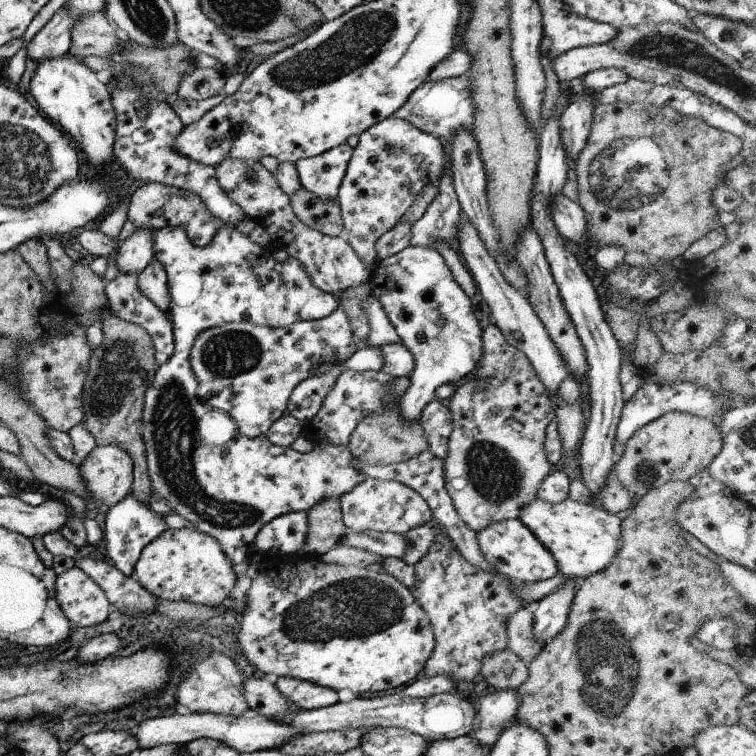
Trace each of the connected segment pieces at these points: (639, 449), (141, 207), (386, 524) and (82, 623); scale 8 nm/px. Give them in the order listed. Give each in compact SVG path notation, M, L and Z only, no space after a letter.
M670 411L639 428L625 442L624 453L615 464L615 477L638 501L652 489L670 481L688 481L718 456L722 435L716 419L702 418L690 413Z
M141 183L137 185L133 192L133 195L131 196L127 218L140 229L146 228L155 230L167 226L182 227L185 229L190 242L199 247L210 244L219 229L224 226L230 226L226 224L222 219L216 218L214 215L212 215L211 212L207 210L206 205L203 203L203 200L200 198L200 196L195 195L194 192L162 183Z
M368 477L350 492L339 498L344 524L350 531L378 531L391 532L403 535L418 528L418 526L429 525L433 518L433 512L429 504L409 486L397 481L381 481Z
M76 565L57 575L55 591L57 603L74 629L96 626L113 610L102 588Z

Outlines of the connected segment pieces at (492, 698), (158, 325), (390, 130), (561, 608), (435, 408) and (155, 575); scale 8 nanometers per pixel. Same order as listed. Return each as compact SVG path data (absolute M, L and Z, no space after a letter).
M499 689L494 694L478 698L475 706L477 715L474 719L475 729L468 735L484 745L493 745L500 734L508 728L507 724L514 722L517 708L519 707L519 695L517 689Z
M118 274L112 282L105 286L105 293L108 310L110 310L111 314L141 326L150 335L155 350L153 357L158 368L167 363L175 351L172 321L168 318L168 314L163 313L139 291L137 275Z
M388 117L373 124L359 136L358 144L353 148L350 162L339 186L337 201L341 206L344 236L370 271L376 268L375 264L378 261L375 249L378 238L400 222L407 208L414 204L414 199L422 187L430 183L437 184L440 175L446 169L450 170L450 166L451 157L449 152L443 149L441 140L418 130L407 120Z
M569 578L554 592L547 594L532 608L534 613L533 633L537 641L550 642L565 627L573 598L582 579Z
M435 399L421 412L419 424L426 433L429 449L445 461L447 444L453 429L452 415L447 402Z
M192 527L168 528L142 549L132 576L136 576L137 581L159 600L220 607L231 602L227 596L237 581L232 566L215 538Z

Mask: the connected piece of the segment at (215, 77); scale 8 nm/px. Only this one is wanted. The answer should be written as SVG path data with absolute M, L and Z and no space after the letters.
M196 67L182 75L177 86L177 94L184 101L190 98L203 101L220 94L226 81L227 77L221 69Z

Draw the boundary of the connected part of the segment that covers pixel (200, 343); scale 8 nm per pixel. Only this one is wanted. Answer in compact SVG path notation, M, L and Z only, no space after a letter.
M338 307L324 318L285 327L263 327L238 320L220 323L196 337L189 363L197 380L198 398L227 412L235 420L240 434L253 439L265 435L273 422L287 413L291 390L306 380L317 365L343 365L358 348L350 321Z

